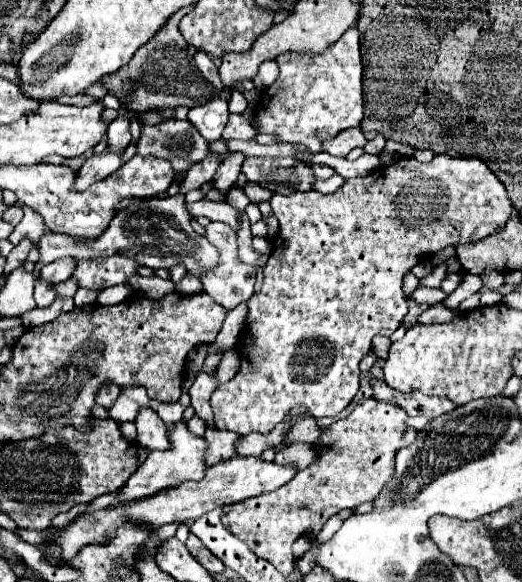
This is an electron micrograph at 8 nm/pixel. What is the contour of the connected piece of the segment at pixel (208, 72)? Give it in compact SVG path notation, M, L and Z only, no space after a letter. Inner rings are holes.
M197 52L195 54L195 62L197 62L197 67L200 70L203 78L207 78L213 86L217 86L217 88L221 88L223 84L219 84L219 74L217 74L217 66L213 64L213 60L205 54L205 52Z

